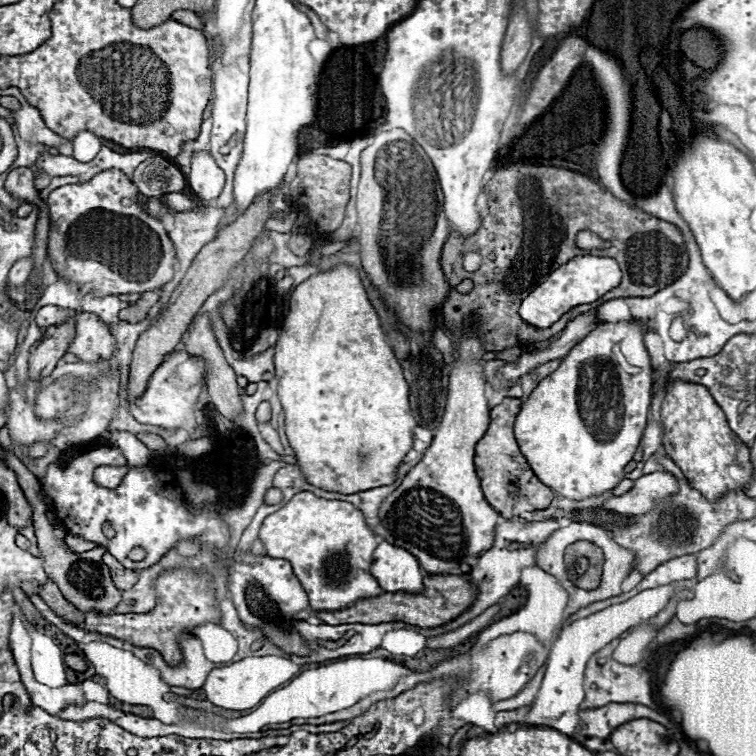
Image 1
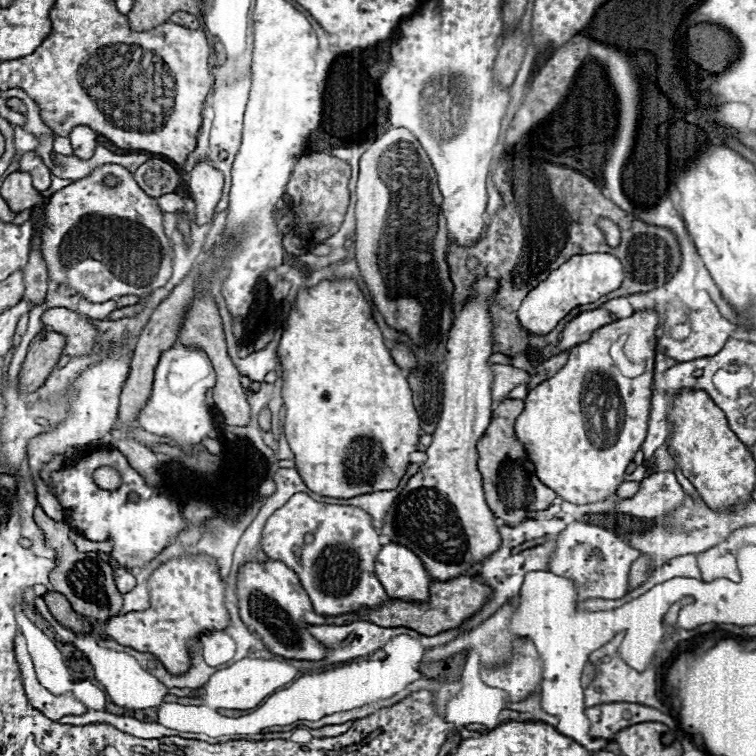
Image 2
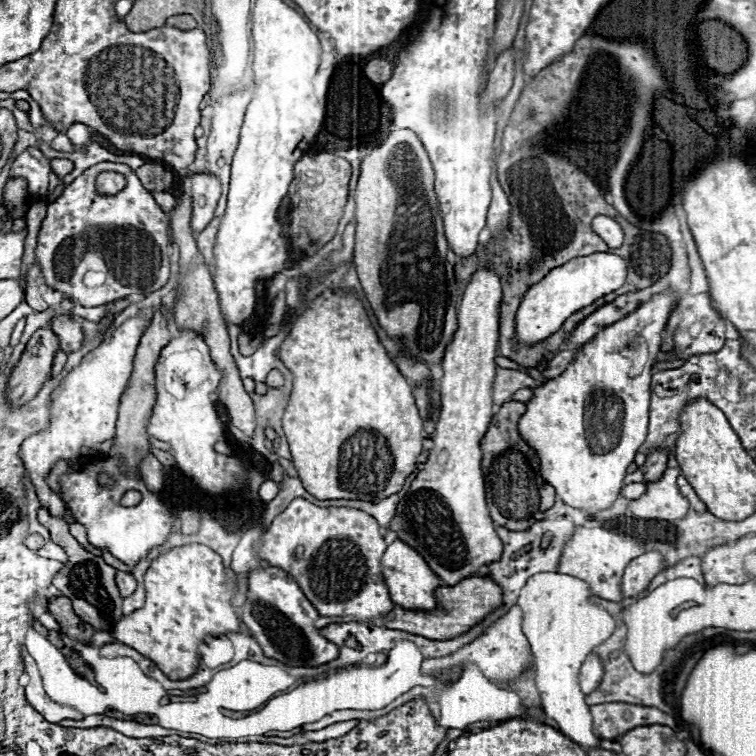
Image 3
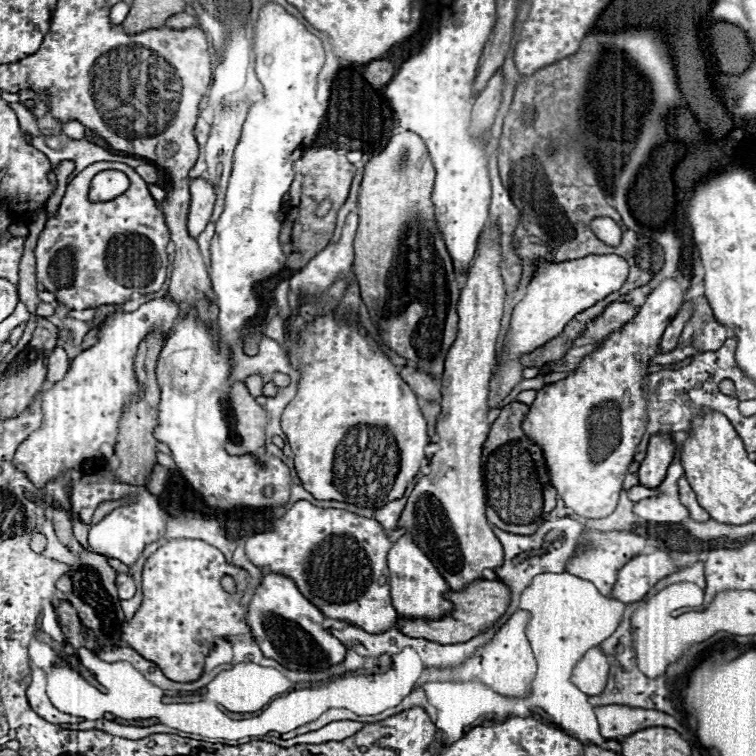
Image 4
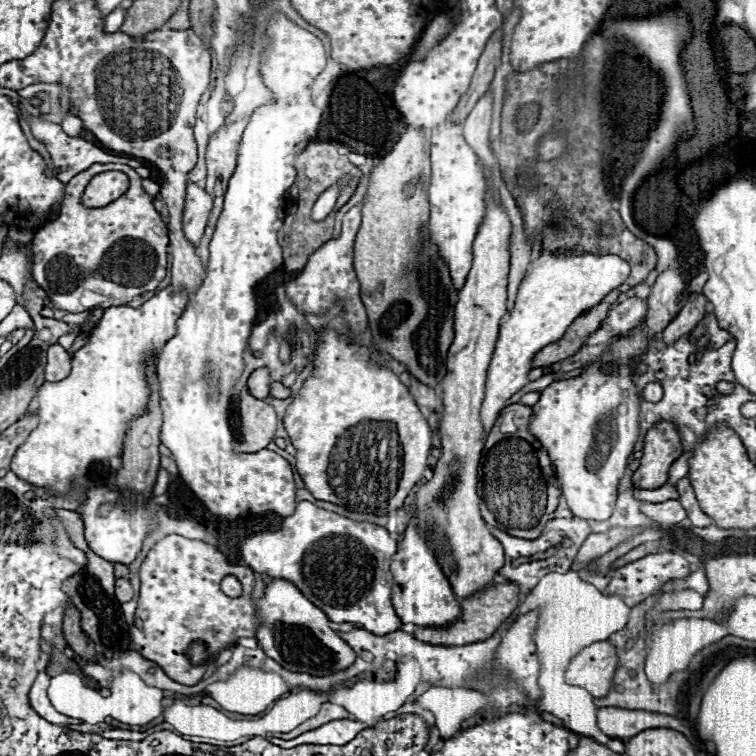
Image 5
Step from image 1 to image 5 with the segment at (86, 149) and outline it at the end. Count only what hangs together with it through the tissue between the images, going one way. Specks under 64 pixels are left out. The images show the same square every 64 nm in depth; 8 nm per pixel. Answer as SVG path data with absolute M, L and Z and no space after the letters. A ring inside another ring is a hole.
M70 112L70 114L66 114L66 116L64 116L62 128L64 128L64 132L66 132L66 134L70 134L70 136L78 136L78 134L80 134L80 130L82 130L82 120L80 120L74 112Z

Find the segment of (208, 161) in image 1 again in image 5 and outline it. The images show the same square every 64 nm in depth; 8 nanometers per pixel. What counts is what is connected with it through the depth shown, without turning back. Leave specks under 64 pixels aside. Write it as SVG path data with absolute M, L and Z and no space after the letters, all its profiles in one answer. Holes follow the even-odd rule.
M190 184L188 194L186 194L186 204L184 204L182 228L184 228L184 234L190 240L190 244L196 248L200 246L200 238L208 224L210 210L212 210L212 196L206 194L204 188Z

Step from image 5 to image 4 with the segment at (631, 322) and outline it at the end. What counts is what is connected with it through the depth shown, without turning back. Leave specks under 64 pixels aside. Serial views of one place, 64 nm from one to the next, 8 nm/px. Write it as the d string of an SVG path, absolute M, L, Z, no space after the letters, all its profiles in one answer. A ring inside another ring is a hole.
M612 302L608 308L586 328L582 336L600 336L606 338L610 332L620 330L624 324L628 324L640 308L634 308L630 302Z

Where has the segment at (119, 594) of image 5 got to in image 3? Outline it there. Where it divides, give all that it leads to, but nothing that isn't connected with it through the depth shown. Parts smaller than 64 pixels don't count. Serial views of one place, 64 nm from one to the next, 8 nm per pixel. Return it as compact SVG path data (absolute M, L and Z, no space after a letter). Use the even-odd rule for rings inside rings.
M118 572L118 574L116 574L116 584L118 584L118 590L120 590L122 598L132 596L134 590L136 590L136 580L134 580L134 576L128 574L128 572Z

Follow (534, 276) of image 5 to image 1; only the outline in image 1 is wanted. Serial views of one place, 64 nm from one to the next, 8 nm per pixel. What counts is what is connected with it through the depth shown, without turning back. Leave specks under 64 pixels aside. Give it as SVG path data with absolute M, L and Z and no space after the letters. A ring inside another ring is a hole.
M594 255L576 256L570 262L562 264L558 270L554 270L546 282L542 282L536 290L532 290L522 300L520 316L530 326L546 330L554 322L558 322L562 318L562 314L566 314L574 306L590 304L590 302L598 300L600 296L604 296L606 292L610 292L612 288L616 288L620 284L620 280L622 280L622 272L620 272L620 266L614 258Z

